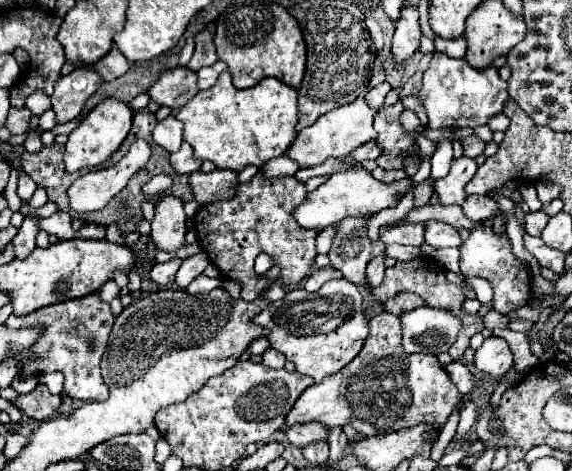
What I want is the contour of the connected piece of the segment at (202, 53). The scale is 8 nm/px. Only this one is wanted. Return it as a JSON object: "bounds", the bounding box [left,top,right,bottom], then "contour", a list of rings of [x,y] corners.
{"bounds":[187,30,217,70],"contour":[[[203,30],[195,36],[195,52],[191,62],[187,64],[189,70],[199,70],[203,66],[211,66],[217,62],[217,54],[215,54],[215,44],[213,44],[213,34],[209,30]]]}

